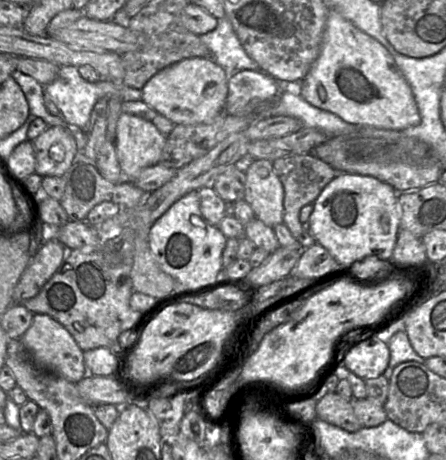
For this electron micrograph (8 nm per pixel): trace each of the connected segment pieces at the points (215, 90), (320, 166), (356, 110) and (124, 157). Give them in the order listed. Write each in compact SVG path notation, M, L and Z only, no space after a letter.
M189 58L152 76L140 90L140 99L175 125L210 123L223 112L228 95L228 74L212 58Z
M299 154L299 155L290 155L278 158L272 162L274 171L279 177L280 181L283 184L284 188L284 211L283 211L283 223L288 227L292 235L299 241L301 246L306 249L311 247L316 243L314 236L307 230L305 230L300 222L299 215L303 206L307 204L313 204L318 198L325 186L331 182L338 173L347 173L347 172L337 172L329 164L322 161L315 155L308 154Z
M330 9L328 14L320 54L299 84L299 94L311 105L329 111L356 126L403 131L421 122L411 87L397 68L391 54L376 39L357 28L334 9Z
M122 112L114 143L124 179L134 181L143 169L158 164L166 138L152 121Z

